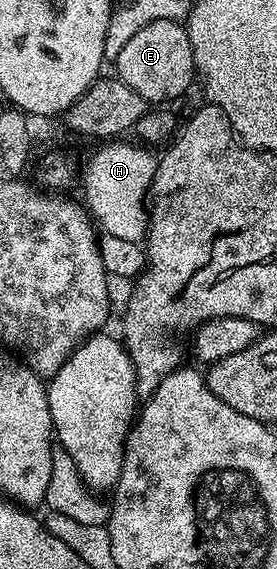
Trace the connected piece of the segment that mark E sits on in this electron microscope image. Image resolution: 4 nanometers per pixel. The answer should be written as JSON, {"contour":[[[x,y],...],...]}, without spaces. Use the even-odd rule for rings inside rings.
{"contour":[[[156,19],[137,26],[132,39],[117,50],[117,61],[117,76],[147,103],[174,103],[170,101],[184,96],[190,84],[196,81],[192,43],[186,34],[185,24],[180,21]]]}

